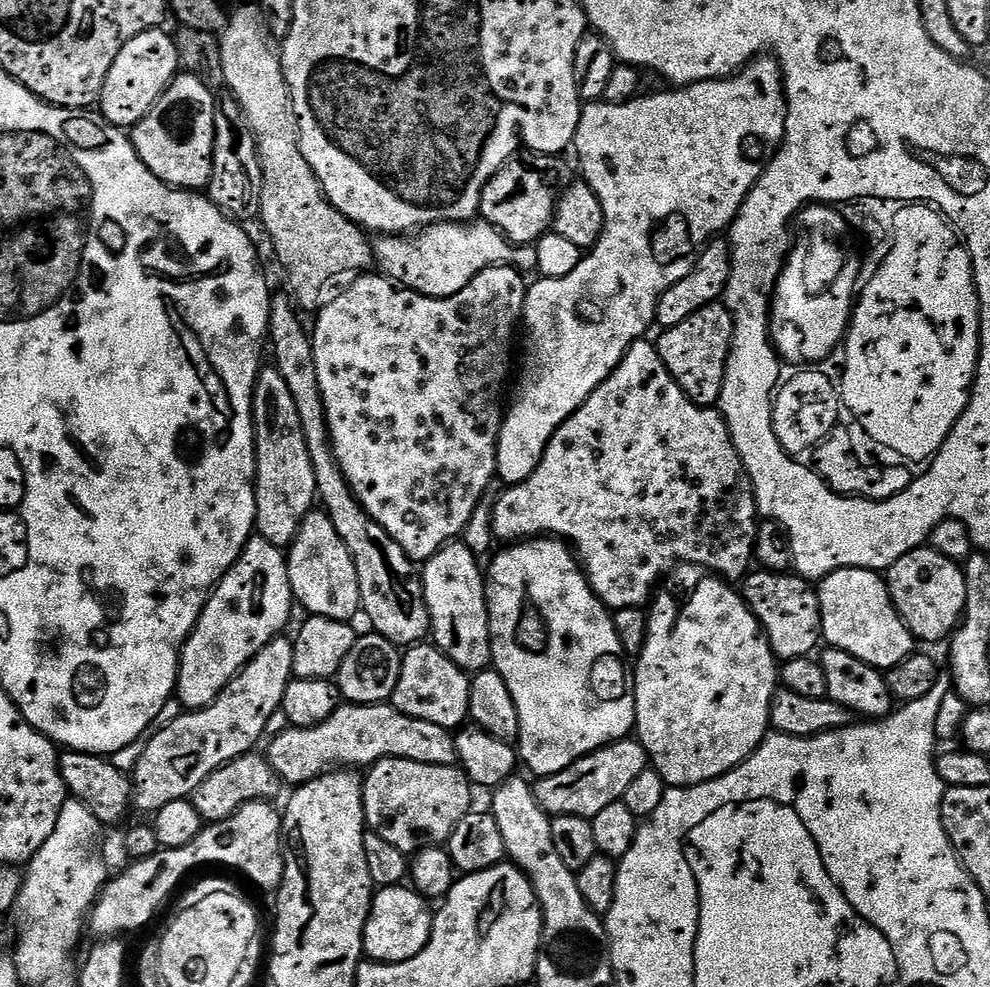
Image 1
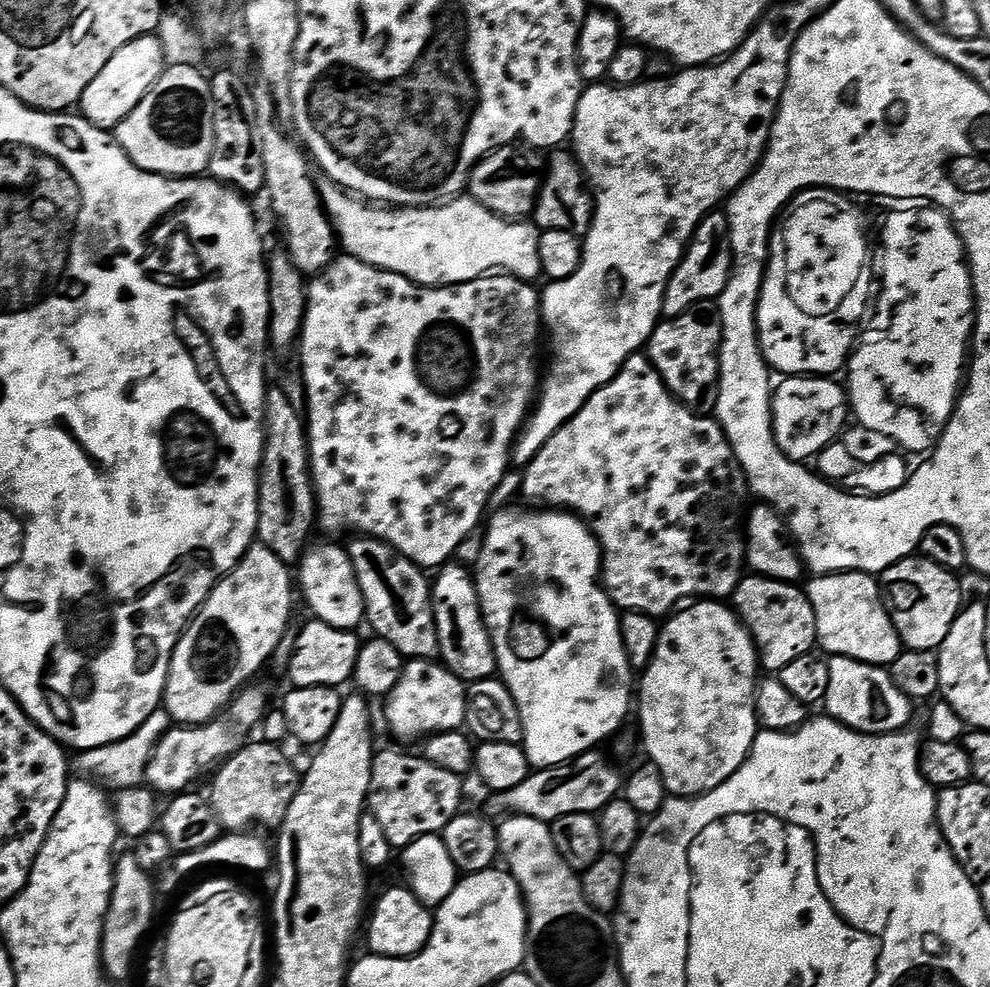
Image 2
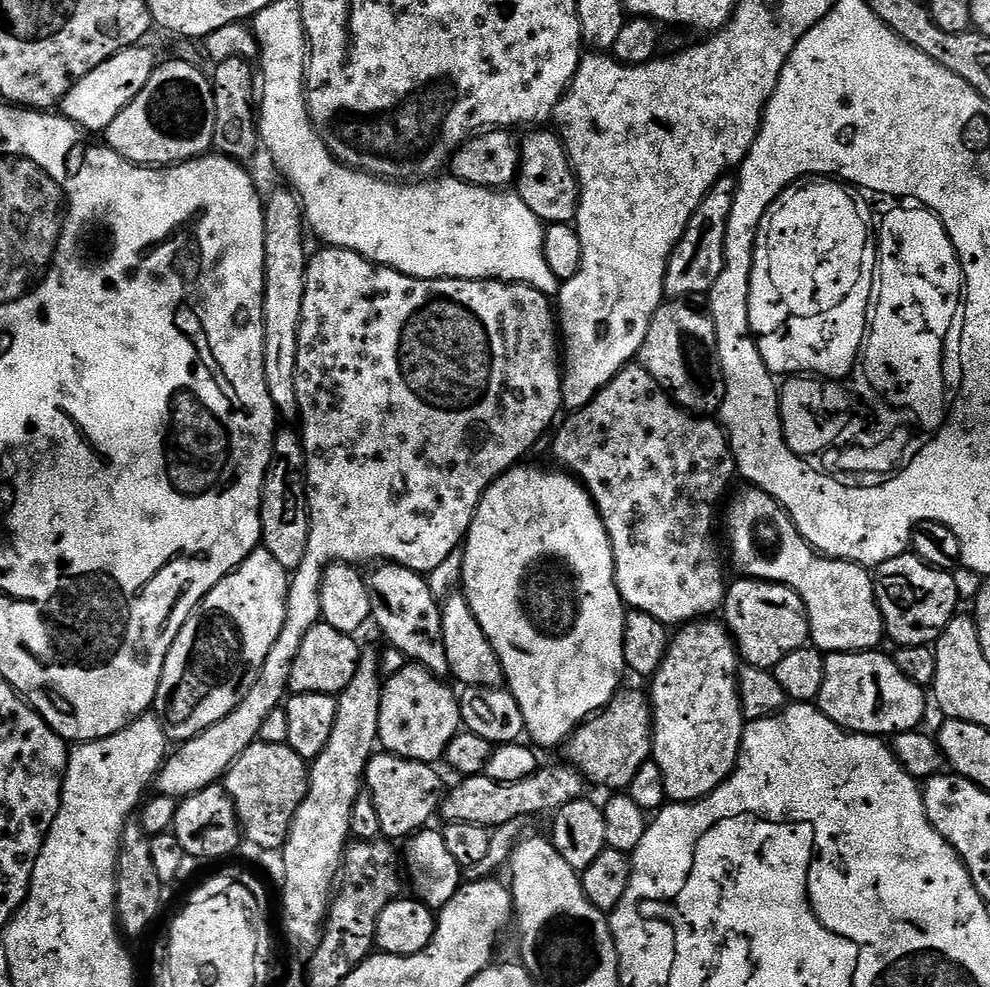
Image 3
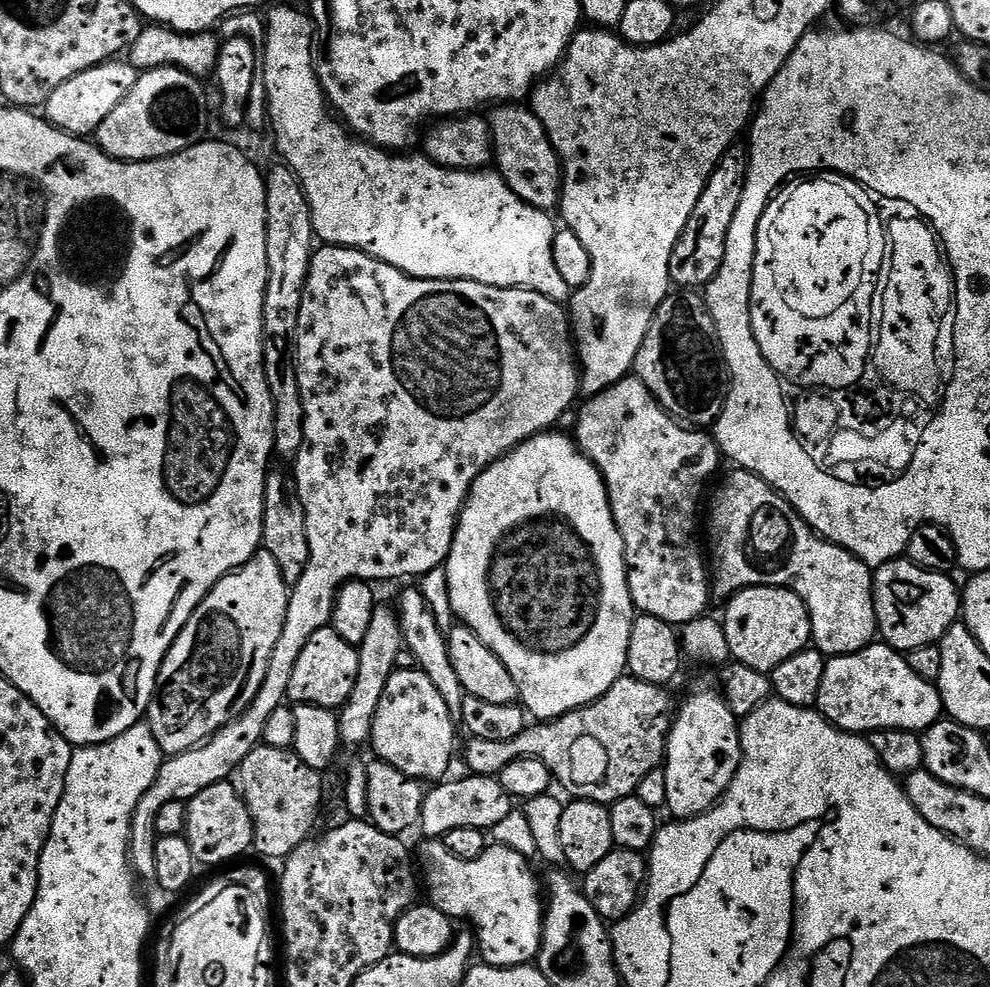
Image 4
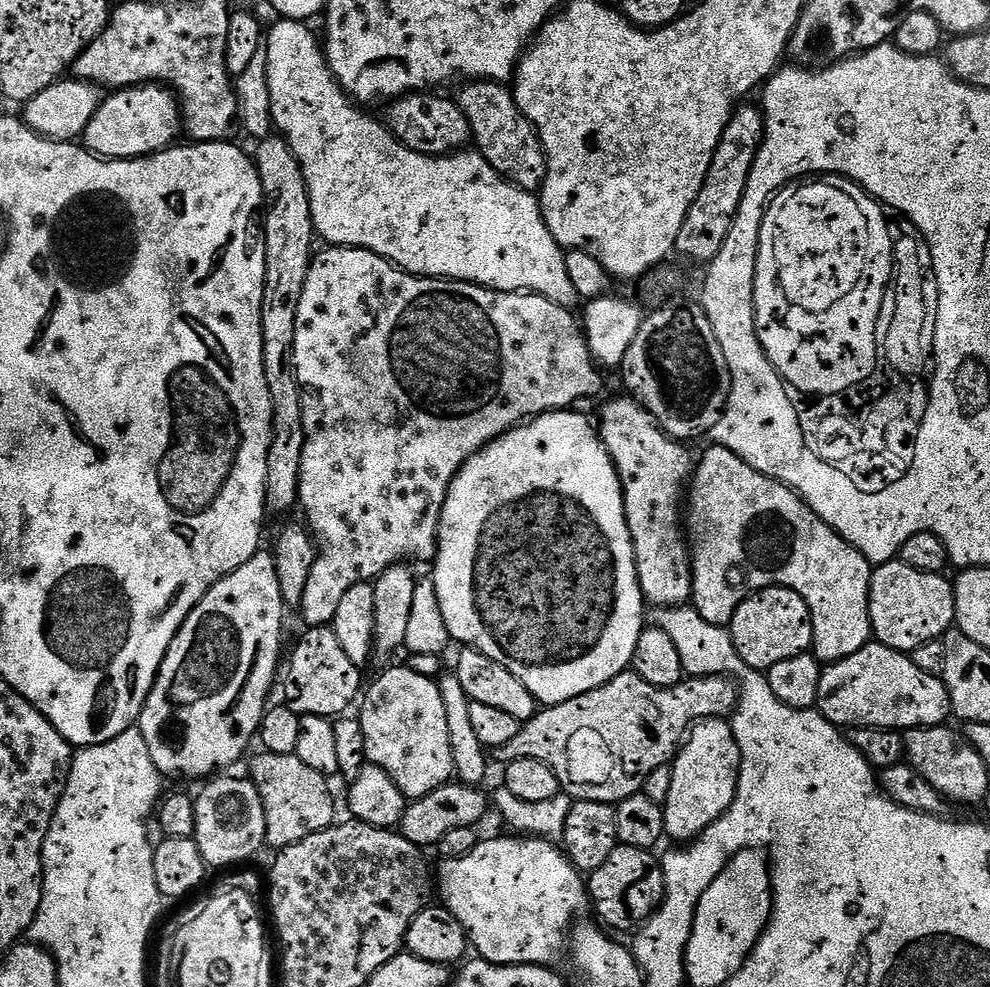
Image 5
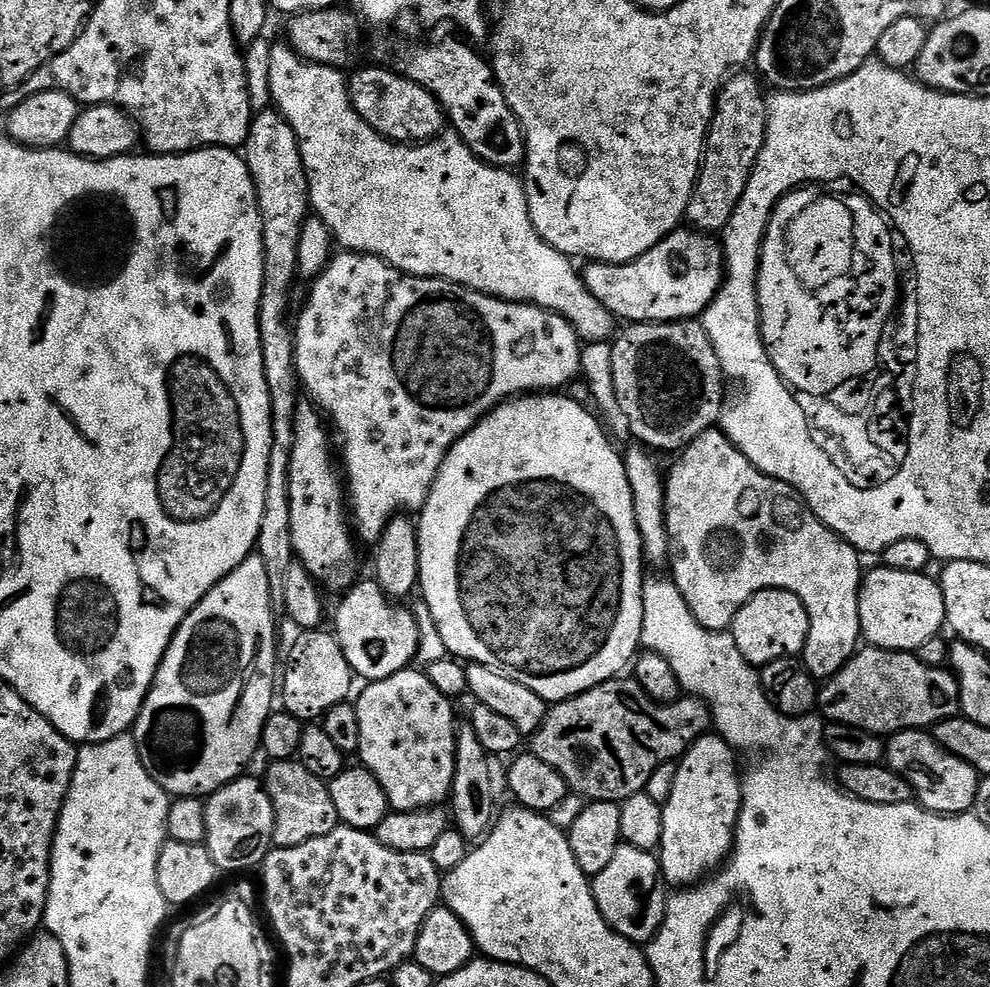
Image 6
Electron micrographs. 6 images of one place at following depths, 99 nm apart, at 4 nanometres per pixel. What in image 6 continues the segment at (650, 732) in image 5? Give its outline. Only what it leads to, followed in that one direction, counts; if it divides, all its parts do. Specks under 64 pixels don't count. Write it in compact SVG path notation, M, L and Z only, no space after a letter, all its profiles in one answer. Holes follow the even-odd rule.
M624 679L608 680L605 684L586 690L581 696L553 703L542 726L530 737L531 755L542 758L546 766L554 766L554 770L562 774L569 789L589 801L623 802L628 796L645 791L650 782L650 774L654 774L658 766L679 761L689 746L713 727L712 709L705 700L684 694L679 700L669 704L659 704L644 693L635 679Z

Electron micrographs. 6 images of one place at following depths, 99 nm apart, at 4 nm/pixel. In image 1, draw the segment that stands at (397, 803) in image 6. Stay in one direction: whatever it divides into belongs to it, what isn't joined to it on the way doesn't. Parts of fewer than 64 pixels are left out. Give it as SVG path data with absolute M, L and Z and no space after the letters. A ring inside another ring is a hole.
M428 642L409 647L402 657L401 677L390 699L392 707L410 718L434 722L434 726L459 729L469 719L469 673L462 671L445 652Z

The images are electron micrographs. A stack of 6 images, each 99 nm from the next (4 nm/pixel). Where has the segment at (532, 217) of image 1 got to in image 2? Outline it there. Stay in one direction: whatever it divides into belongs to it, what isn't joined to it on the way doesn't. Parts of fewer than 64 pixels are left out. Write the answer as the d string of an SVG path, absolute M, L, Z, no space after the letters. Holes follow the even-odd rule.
M516 146L499 148L496 152L491 152L485 160L479 160L467 186L473 200L509 222L523 221L535 213L536 196L540 192L542 179L541 165L539 168L530 157L523 156L518 149Z

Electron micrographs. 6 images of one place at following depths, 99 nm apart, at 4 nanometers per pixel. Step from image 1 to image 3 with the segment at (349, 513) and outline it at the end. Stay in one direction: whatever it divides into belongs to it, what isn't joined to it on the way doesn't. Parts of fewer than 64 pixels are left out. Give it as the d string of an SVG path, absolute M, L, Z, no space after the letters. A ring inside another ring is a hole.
M387 562L377 563L372 570L366 576L368 592L372 595L372 620L389 640L387 643L426 671L441 678L447 677L446 642L442 642L442 604L431 593L427 579L414 570Z

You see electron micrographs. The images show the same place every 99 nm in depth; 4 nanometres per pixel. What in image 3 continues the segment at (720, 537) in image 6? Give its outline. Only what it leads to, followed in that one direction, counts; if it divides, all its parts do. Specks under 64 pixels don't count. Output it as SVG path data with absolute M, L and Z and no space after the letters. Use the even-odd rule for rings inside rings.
M749 487L748 492L732 504L728 512L728 540L732 543L730 560L741 568L745 577L754 580L768 580L771 584L785 584L802 598L808 607L810 640L825 654L833 652L866 652L881 647L880 639L885 639L886 629L880 607L876 601L874 576L865 565L852 564L849 560L833 560L831 556L821 556L812 545L802 538L800 526L788 517L788 511L770 494L760 488Z

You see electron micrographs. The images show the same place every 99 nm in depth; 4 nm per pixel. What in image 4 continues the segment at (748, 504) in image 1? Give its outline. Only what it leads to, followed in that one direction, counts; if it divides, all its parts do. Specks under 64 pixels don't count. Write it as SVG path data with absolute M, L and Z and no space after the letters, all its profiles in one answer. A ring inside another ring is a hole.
M629 374L624 379L611 384L606 390L602 390L596 396L585 399L585 404L579 405L580 417L576 420L576 432L574 431L574 439L576 447L591 460L592 465L600 472L600 476L604 480L604 485L608 491L608 501L610 502L610 510L614 522L618 526L618 534L622 534L624 539L624 561L627 562L630 569L628 574L628 585L630 586L630 594L632 595L632 603L637 613L653 616L654 618L662 618L662 622L673 626L683 626L701 619L705 615L704 612L708 608L708 596L710 597L710 568L706 563L706 552L700 549L700 540L696 537L696 511L700 508L700 499L704 496L704 487L708 484L708 479L715 474L720 468L720 460L722 461L722 453L720 447L717 446L715 439L711 435L708 436L707 431L697 430L692 426L685 426L675 416L671 416L665 408L659 404L654 398L654 394L650 394L650 390L646 390L646 386L634 374Z

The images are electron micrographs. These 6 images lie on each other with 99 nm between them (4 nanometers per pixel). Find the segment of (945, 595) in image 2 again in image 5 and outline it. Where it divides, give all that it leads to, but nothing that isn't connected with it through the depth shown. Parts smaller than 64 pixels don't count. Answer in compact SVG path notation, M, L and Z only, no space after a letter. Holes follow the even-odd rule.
M896 558L877 567L872 573L868 595L873 637L886 647L905 654L926 642L941 639L956 624L956 589L951 579L944 578L938 572L914 570Z

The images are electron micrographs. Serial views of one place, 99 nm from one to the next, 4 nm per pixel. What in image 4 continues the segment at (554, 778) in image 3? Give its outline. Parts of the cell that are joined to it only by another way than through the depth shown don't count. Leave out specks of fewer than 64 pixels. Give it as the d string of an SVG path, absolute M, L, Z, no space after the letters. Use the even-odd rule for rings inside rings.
M471 774L465 777L465 780L448 778L427 789L418 825L419 831L425 832L425 837L443 838L450 834L450 830L458 830L462 826L491 830L511 814L514 797L502 790L499 779Z

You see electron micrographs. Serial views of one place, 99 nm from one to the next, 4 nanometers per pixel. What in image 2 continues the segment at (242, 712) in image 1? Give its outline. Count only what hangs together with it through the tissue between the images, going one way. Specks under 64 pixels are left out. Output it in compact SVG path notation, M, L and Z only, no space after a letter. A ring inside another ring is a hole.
M245 686L232 697L232 703L207 724L195 726L172 726L167 734L156 744L148 763L147 787L163 794L183 794L193 787L192 783L204 771L215 769L249 743L251 732L255 733L264 722L269 711L268 692L264 688Z

